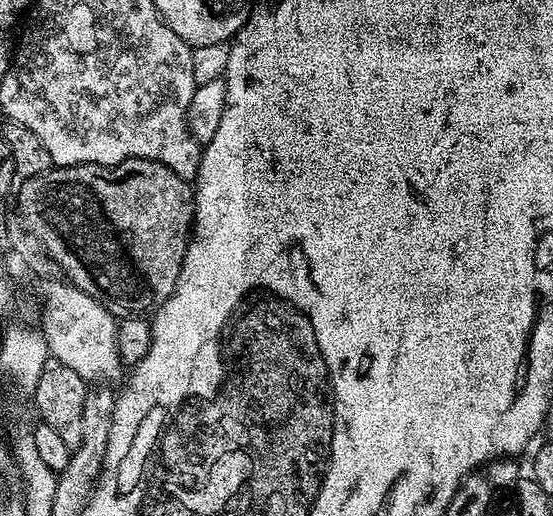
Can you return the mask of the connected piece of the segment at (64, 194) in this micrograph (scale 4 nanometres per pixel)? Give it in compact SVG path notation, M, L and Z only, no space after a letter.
M135 158L111 165L54 166L38 176L24 177L20 184L16 189L17 212L25 231L40 242L68 283L83 290L83 294L91 294L115 318L152 313L173 293L193 231L190 181L159 162Z

